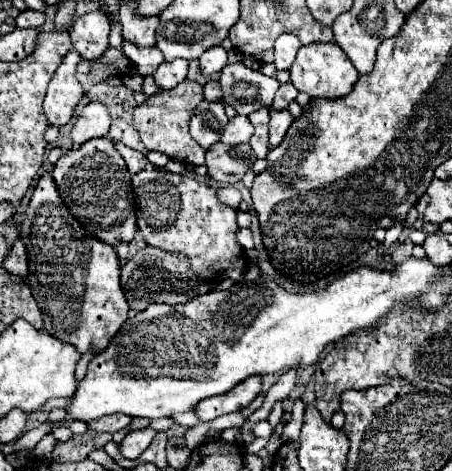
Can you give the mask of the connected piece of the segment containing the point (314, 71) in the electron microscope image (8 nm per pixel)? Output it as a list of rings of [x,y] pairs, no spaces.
[[[311,43],[303,45],[297,53],[295,63],[291,65],[291,83],[299,89],[309,93],[311,97],[343,97],[351,91],[353,83],[357,81],[359,73],[349,63],[345,51],[337,47],[337,43]]]

